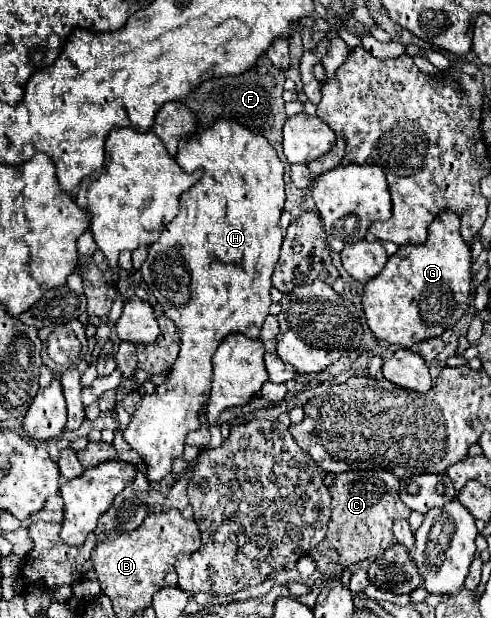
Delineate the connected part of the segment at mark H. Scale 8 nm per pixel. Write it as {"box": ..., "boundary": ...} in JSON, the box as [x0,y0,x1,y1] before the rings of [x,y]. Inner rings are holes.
{"box":[124,117,284,483],"boundary":[[[216,117],[210,125],[206,127],[198,127],[188,139],[184,139],[180,145],[178,145],[178,153],[176,153],[176,163],[186,171],[186,173],[194,173],[198,167],[204,167],[204,175],[188,189],[182,193],[180,197],[180,213],[174,221],[170,221],[164,229],[162,229],[162,235],[156,243],[150,245],[148,249],[148,259],[142,263],[140,267],[140,273],[142,273],[142,281],[148,285],[148,289],[156,295],[158,303],[162,305],[162,311],[166,317],[170,317],[176,327],[182,331],[182,337],[180,337],[180,355],[176,359],[176,363],[172,365],[172,371],[170,371],[170,377],[166,383],[158,385],[156,387],[156,393],[154,395],[146,395],[140,405],[136,407],[134,415],[132,415],[132,421],[130,425],[124,429],[124,441],[142,457],[144,465],[146,465],[146,479],[150,479],[150,483],[156,483],[156,481],[162,481],[170,471],[172,471],[172,465],[174,465],[174,459],[182,455],[184,451],[184,439],[186,435],[192,431],[192,429],[198,429],[198,411],[200,407],[208,401],[210,397],[210,383],[212,383],[212,355],[216,353],[220,341],[230,335],[230,333],[242,333],[246,337],[252,337],[256,339],[258,333],[260,333],[260,327],[268,315],[268,307],[270,307],[270,277],[272,277],[272,269],[278,261],[278,253],[280,253],[280,245],[282,245],[282,239],[284,239],[284,231],[280,229],[280,213],[282,213],[282,207],[284,207],[284,167],[282,167],[282,161],[278,159],[274,147],[270,145],[270,141],[262,135],[262,131],[254,131],[246,125],[242,125],[240,121],[234,121],[234,119],[226,119],[226,117]]]}

